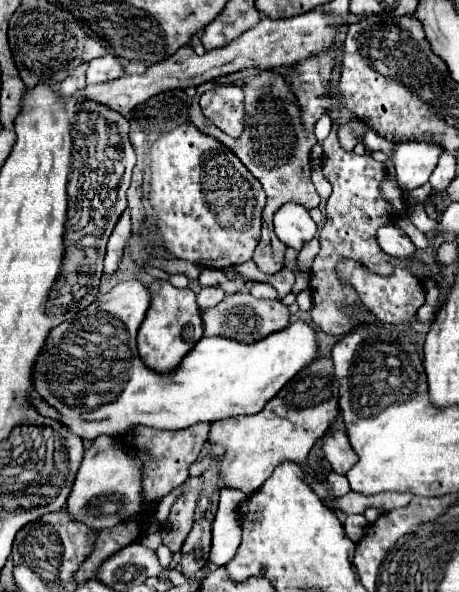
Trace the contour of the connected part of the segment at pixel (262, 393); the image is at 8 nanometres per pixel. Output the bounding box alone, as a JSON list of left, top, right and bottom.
[31,280,317,442]

